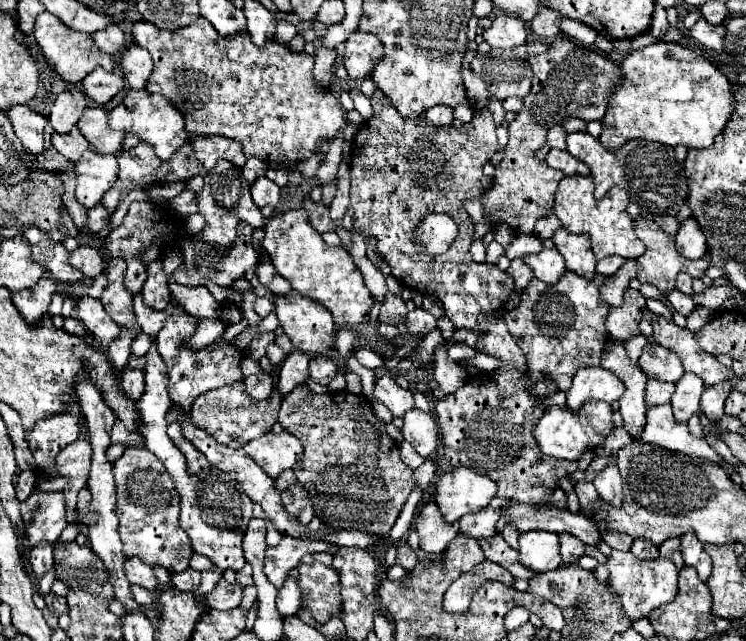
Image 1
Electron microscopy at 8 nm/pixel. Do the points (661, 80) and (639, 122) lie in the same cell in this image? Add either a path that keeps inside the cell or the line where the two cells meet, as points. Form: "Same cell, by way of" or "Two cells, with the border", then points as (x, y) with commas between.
Same cell, by way of (638, 115)

